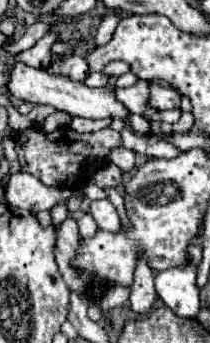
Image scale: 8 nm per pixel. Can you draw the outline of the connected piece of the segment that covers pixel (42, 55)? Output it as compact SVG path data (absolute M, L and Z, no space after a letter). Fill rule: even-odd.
M46 33L32 49L16 55L18 61L26 63L28 67L34 67L34 69L46 69L50 63L52 63L52 55L50 55L50 47L52 43L56 41L56 35L54 33Z

